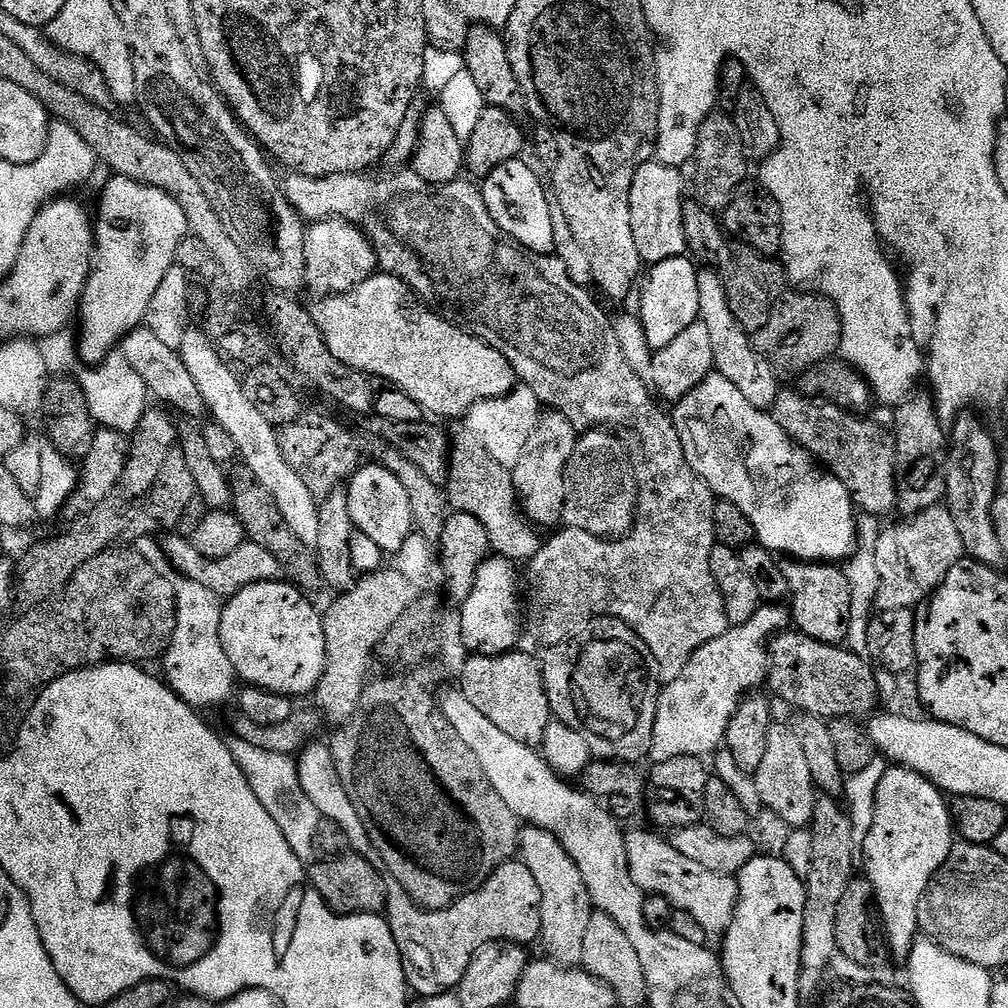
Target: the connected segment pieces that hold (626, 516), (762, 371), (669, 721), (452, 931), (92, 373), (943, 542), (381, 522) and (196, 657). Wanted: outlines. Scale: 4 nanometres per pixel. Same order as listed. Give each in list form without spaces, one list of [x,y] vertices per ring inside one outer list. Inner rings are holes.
[[[608,430],[585,431],[566,462],[563,523],[595,536],[619,538],[632,531],[637,491],[636,477],[632,474],[623,440]]]
[[[698,271],[698,302],[699,321],[706,324],[707,332],[710,333],[715,371],[726,378],[726,382],[731,382],[746,397],[746,402],[750,402],[750,406],[771,409],[776,395],[782,391],[781,381],[770,362],[766,362],[766,358],[756,351],[753,337],[745,332],[738,318],[734,318],[734,310],[730,310],[730,302],[726,302],[726,290],[720,281],[719,271]]]
[[[768,602],[763,606],[756,609],[751,618],[744,624],[738,624],[732,627],[729,627],[728,631],[724,632],[718,638],[714,638],[710,642],[706,642],[701,648],[698,649],[693,656],[686,662],[686,666],[681,670],[681,672],[676,675],[676,677],[670,681],[667,681],[663,686],[664,693],[659,693],[658,699],[656,700],[656,717],[652,723],[652,738],[648,741],[648,747],[646,749],[646,756],[652,764],[661,764],[666,762],[670,758],[678,758],[679,756],[699,756],[701,758],[707,757],[707,752],[712,752],[717,747],[721,747],[722,741],[724,739],[724,734],[728,729],[728,720],[734,713],[736,713],[736,707],[740,704],[740,701],[745,699],[749,694],[755,693],[756,688],[765,683],[767,674],[768,674],[768,650],[767,647],[773,636],[785,631],[790,624],[790,612],[787,607],[781,606],[776,602]]]
[[[509,862],[494,869],[492,875],[479,888],[475,888],[461,900],[454,901],[449,908],[439,908],[437,912],[421,908],[404,894],[400,894],[397,900],[389,899],[386,904],[386,919],[409,989],[415,995],[417,992],[422,998],[429,998],[459,989],[466,966],[470,966],[470,958],[484,944],[507,942],[521,946],[532,943],[535,945],[540,939],[539,890],[524,863]]]
[[[71,331],[56,332],[46,341],[42,350],[46,367],[57,375],[71,377],[83,392],[87,409],[90,410],[93,421],[101,427],[113,429],[125,436],[131,435],[137,428],[148,409],[150,394],[124,356],[123,351],[114,350],[97,366],[87,366],[79,357],[78,344]]]
[[[937,506],[919,512],[917,516],[910,516],[899,521],[893,528],[885,527],[880,533],[876,548],[878,586],[875,607],[879,611],[915,609],[924,603],[940,583],[950,574],[955,564],[965,559],[962,538],[958,529],[954,527],[954,518],[950,518],[947,508]]]
[[[380,462],[361,465],[346,486],[347,510],[355,531],[374,542],[381,553],[400,552],[414,525],[408,492],[394,473]]]
[[[181,579],[174,592],[175,628],[163,653],[163,679],[169,688],[188,703],[193,710],[216,708],[233,699],[232,663],[226,658],[220,642],[221,601],[210,590],[203,589],[196,581]]]

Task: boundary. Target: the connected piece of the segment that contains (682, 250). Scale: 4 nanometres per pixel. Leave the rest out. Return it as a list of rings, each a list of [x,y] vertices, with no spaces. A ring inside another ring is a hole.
[[[644,162],[636,169],[630,186],[630,226],[634,230],[634,246],[638,246],[638,254],[645,265],[666,262],[688,252],[686,232],[682,226],[685,203],[680,168],[671,168],[659,162]]]

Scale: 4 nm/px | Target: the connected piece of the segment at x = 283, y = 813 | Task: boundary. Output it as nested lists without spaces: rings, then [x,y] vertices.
[[[243,742],[235,745],[235,763],[243,772],[244,779],[254,790],[254,798],[262,802],[266,814],[274,818],[284,841],[296,854],[306,854],[312,848],[312,835],[316,833],[316,827],[322,823],[322,817],[314,802],[306,798],[306,794],[300,785],[296,760],[292,756],[275,756],[266,750],[251,748]]]

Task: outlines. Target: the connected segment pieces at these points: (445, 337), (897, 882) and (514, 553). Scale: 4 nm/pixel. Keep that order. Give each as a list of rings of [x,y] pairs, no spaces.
[[[372,274],[350,290],[334,292],[317,299],[320,301],[311,305],[310,311],[330,354],[334,354],[338,362],[346,362],[346,366],[369,378],[381,376],[383,380],[389,380],[410,394],[410,398],[414,398],[414,402],[418,402],[425,413],[460,418],[478,402],[506,396],[512,391],[518,377],[503,354],[491,348],[485,340],[480,340],[471,332],[439,316],[437,312],[419,303],[411,304],[408,296],[410,289],[399,276]]]
[[[899,766],[885,767],[882,782],[878,782],[874,810],[870,813],[872,825],[864,840],[864,868],[866,879],[872,885],[878,909],[878,920],[882,925],[882,936],[886,947],[900,962],[907,961],[912,946],[918,939],[918,902],[934,874],[948,860],[954,847],[954,825],[949,801],[945,793],[933,786],[925,776]]]
[[[467,423],[453,424],[456,425],[450,428],[447,503],[455,511],[470,514],[473,518],[478,518],[478,522],[482,522],[491,551],[495,555],[504,556],[513,562],[532,560],[534,554],[538,554],[542,536],[535,527],[526,523],[521,513],[512,485],[511,471],[490,458],[490,454],[478,442],[478,438],[470,431]]]

